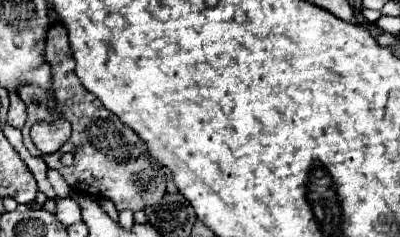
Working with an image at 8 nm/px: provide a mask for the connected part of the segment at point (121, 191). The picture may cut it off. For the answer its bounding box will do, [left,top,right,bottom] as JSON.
[18,23,166,213]

